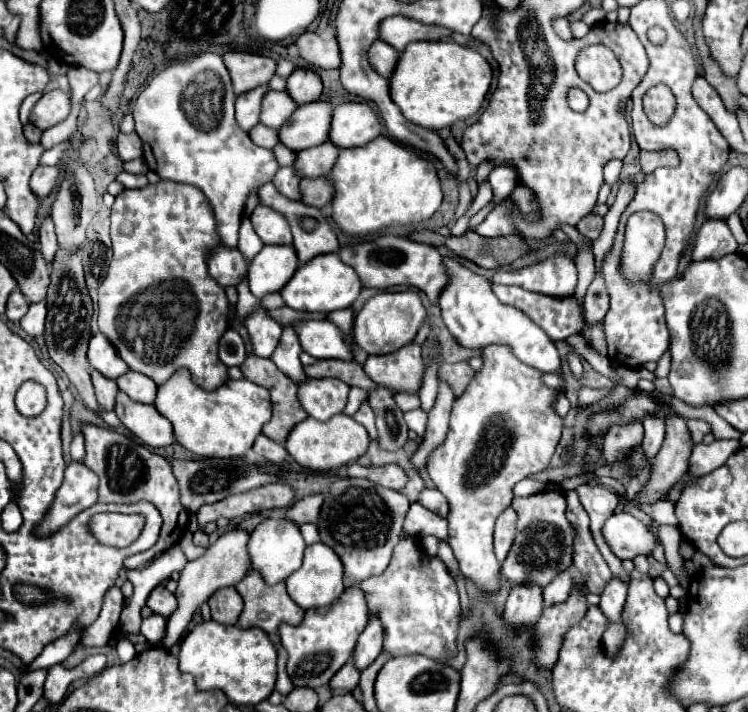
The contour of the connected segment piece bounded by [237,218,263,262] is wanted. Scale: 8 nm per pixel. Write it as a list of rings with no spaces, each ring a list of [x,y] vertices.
[[[245,218],[241,224],[241,230],[239,230],[239,244],[237,244],[239,252],[245,256],[248,262],[251,262],[251,258],[259,252],[261,246],[263,246],[263,242],[255,234],[255,230],[251,228],[249,218]]]

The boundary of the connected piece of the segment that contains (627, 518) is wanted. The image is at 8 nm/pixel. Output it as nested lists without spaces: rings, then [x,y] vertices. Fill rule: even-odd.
[[[625,512],[609,516],[603,526],[603,536],[611,546],[613,554],[621,560],[633,560],[639,554],[651,556],[653,550],[661,544],[659,538],[647,526],[643,526],[643,522]]]

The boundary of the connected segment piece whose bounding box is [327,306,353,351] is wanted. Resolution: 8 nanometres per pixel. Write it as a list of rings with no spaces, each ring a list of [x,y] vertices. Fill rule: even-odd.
[[[345,308],[345,310],[337,310],[337,312],[331,312],[327,318],[331,318],[333,324],[337,324],[337,328],[343,332],[345,341],[353,351],[353,344],[351,338],[351,326],[353,324],[353,308]]]

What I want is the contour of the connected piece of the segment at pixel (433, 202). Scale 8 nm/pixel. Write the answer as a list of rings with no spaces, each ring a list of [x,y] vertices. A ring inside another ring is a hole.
[[[377,136],[361,148],[341,150],[329,182],[335,190],[331,218],[349,238],[367,238],[389,226],[417,228],[439,210],[443,198],[435,166],[385,136]]]

